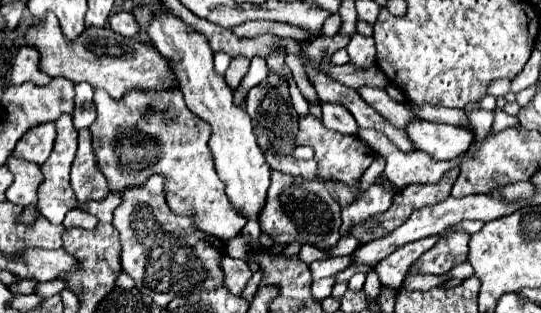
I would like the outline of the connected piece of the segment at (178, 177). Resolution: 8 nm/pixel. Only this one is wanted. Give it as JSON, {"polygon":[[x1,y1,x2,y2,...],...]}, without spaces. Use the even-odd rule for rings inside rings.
{"polygon":[[173,84,173,88,163,92,127,92,123,100,111,100,107,92,95,90,95,108,97,108,97,120,91,124,93,134,93,148,97,156,97,164,105,178,109,180,111,192,117,192,125,186,137,186,143,184,149,176,163,174,167,176,167,202,175,214,193,216,195,226,211,236,235,236,247,220,237,214,225,194,225,184,219,180,213,156,207,146,207,140,211,136,211,128,207,122,199,120,195,114,189,112,189,108,183,104,183,96,179,96,179,84]]}

